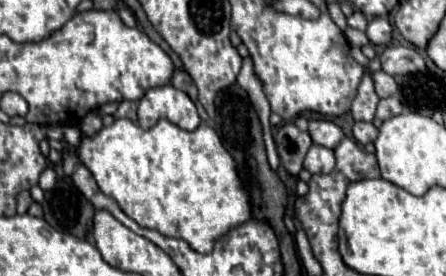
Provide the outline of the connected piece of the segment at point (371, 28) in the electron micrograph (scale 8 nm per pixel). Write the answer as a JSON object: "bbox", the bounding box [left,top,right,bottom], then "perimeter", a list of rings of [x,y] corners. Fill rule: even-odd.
{"bbox":[367,16,391,46],"perimeter":[[[377,16],[373,20],[369,20],[369,26],[367,26],[367,38],[375,44],[375,46],[387,46],[391,42],[391,24]]]}

